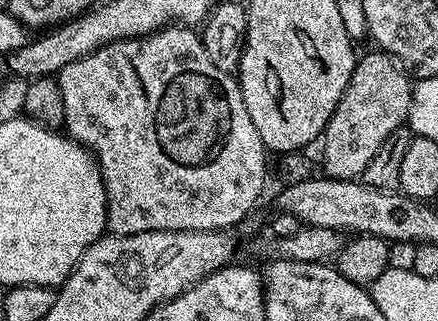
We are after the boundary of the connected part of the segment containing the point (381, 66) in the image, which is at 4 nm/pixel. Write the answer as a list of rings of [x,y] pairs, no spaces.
[[[379,49],[373,50],[372,55],[367,55],[355,64],[355,72],[333,113],[333,117],[327,123],[327,130],[322,136],[323,143],[323,171],[322,174],[329,179],[358,180],[362,176],[365,165],[377,157],[377,149],[398,127],[408,122],[407,114],[412,114],[411,92],[413,83],[401,70],[399,63],[390,55]]]

